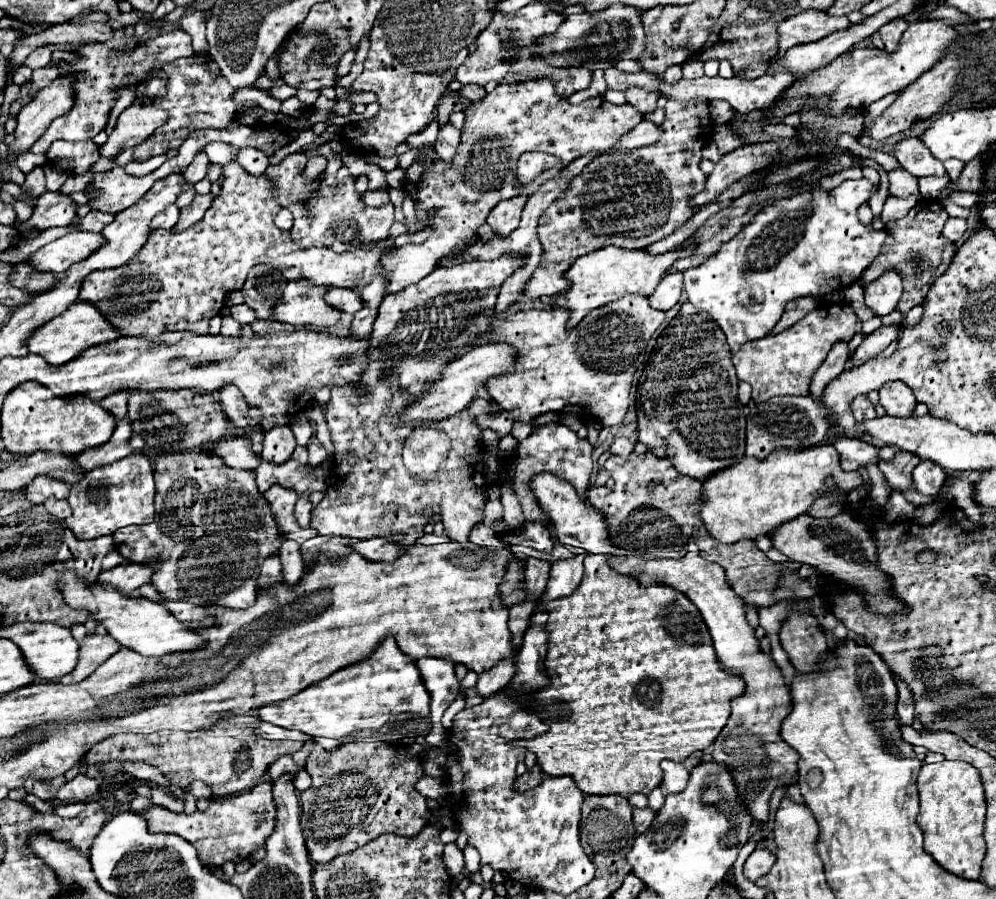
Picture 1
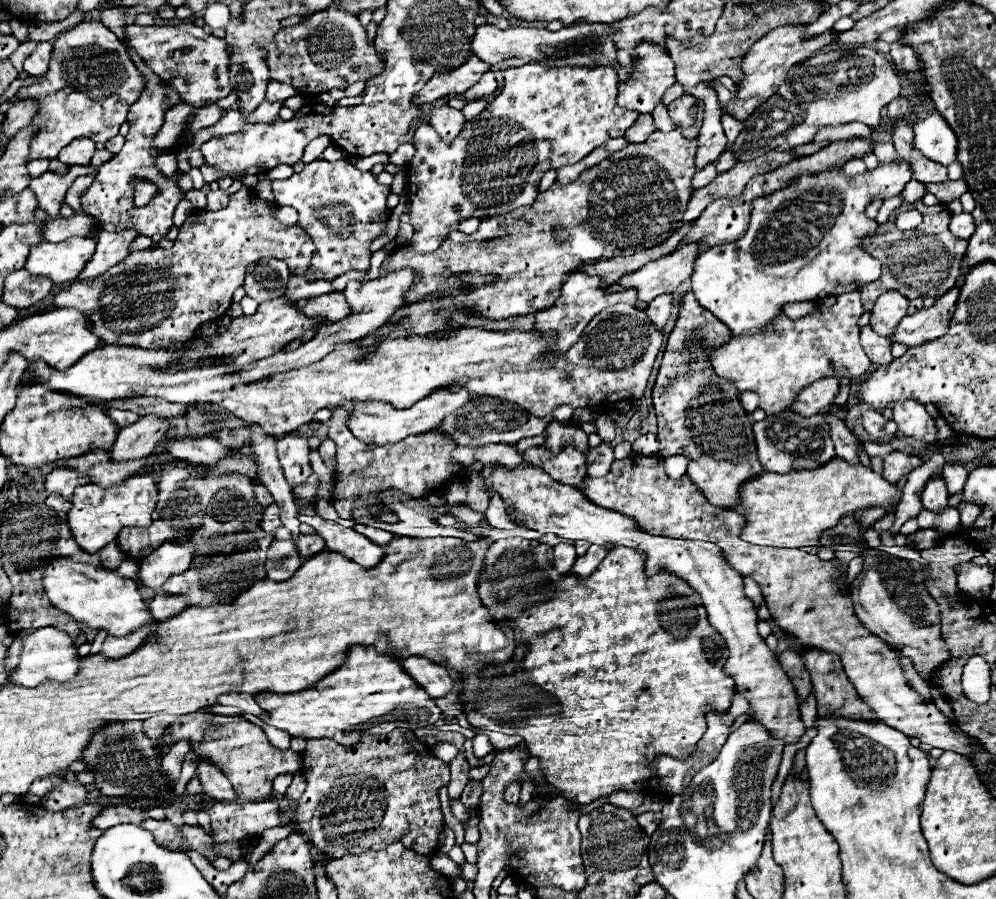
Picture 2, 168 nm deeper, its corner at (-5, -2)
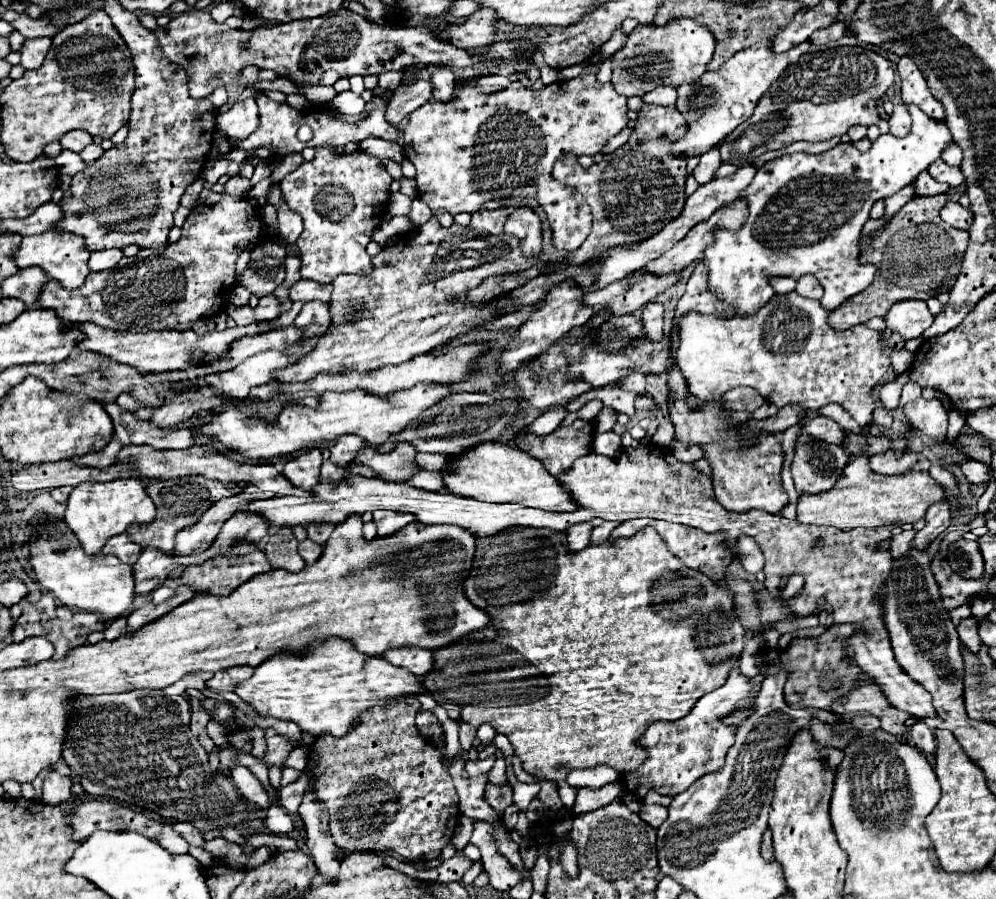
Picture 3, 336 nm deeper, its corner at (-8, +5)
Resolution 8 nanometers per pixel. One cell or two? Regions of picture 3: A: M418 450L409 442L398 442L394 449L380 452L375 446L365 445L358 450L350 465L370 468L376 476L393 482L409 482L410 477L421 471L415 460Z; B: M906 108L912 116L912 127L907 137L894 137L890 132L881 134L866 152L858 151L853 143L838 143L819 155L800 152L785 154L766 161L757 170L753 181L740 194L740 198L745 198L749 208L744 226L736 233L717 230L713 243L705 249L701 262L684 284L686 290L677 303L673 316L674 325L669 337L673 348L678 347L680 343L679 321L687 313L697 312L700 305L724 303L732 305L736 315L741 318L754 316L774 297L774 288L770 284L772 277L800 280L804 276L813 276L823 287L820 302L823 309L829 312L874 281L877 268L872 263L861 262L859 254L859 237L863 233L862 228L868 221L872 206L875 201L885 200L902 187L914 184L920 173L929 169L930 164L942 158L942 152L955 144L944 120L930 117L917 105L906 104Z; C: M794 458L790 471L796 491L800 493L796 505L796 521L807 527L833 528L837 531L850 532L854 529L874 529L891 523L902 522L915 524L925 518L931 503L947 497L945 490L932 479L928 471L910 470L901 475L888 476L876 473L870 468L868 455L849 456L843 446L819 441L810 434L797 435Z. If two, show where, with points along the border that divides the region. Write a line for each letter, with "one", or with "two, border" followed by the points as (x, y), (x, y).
A: one
B: two, border (701, 261), (706, 272), (708, 290), (721, 303)
C: two, border (850, 457), (829, 489), (812, 493), (800, 493)

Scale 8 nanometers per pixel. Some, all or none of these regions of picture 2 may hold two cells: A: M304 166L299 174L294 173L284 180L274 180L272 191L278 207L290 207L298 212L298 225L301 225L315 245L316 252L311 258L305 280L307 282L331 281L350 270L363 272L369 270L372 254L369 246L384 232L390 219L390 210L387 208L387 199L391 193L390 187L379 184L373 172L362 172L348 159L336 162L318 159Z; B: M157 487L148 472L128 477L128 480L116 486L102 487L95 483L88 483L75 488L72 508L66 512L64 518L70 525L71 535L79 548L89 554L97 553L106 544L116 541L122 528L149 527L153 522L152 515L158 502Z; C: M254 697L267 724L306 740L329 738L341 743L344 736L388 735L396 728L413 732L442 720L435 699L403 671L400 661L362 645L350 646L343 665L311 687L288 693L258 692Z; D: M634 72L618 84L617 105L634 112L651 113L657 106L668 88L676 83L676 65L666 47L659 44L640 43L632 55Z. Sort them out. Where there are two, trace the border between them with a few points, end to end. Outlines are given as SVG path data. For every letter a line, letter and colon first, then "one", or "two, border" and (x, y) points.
A: one
B: one
C: one
D: one

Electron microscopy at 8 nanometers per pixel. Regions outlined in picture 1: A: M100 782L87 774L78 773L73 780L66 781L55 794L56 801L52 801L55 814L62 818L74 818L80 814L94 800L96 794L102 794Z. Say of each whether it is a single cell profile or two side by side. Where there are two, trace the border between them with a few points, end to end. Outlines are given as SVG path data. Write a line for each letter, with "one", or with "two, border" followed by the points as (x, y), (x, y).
A: two, border (88, 800), (76, 802), (74, 800), (66, 802), (56, 801)

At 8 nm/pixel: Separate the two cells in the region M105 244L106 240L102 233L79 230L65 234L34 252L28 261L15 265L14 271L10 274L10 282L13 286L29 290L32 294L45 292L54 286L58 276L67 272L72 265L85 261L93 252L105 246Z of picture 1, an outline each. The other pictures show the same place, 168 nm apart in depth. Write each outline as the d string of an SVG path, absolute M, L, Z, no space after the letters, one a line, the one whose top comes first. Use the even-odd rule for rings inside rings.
M74 231L45 244L30 256L28 262L42 273L61 276L72 265L85 261L105 244L106 240L102 233Z
M28 261L15 265L10 274L10 282L13 286L29 290L32 294L38 294L50 290L57 282L58 276L54 273L42 273L31 266Z

